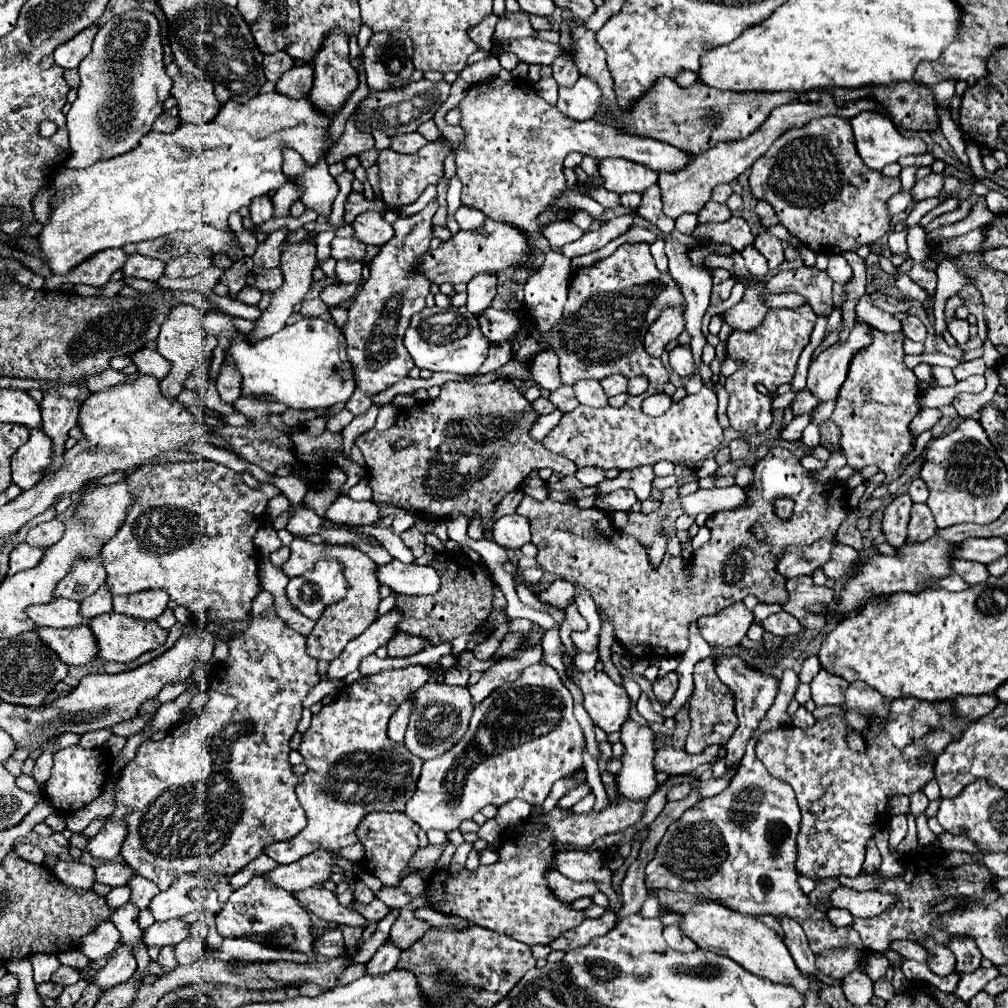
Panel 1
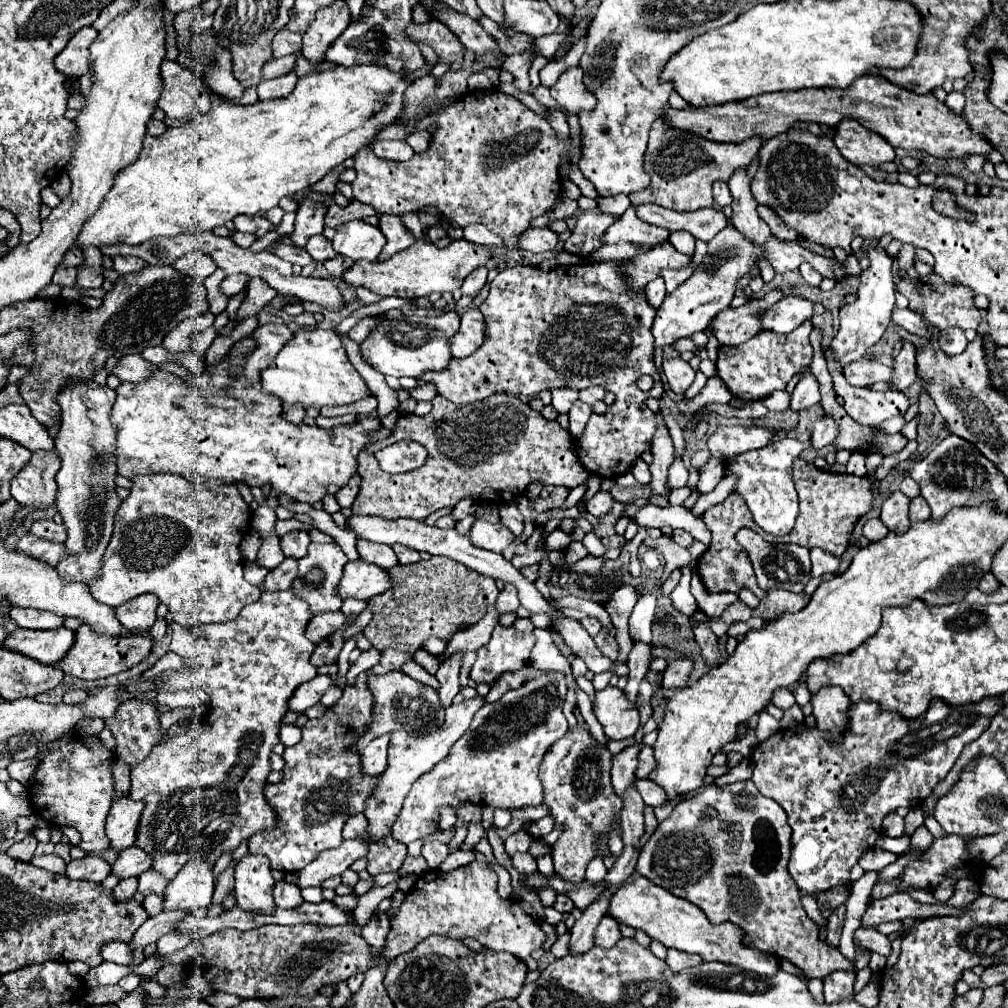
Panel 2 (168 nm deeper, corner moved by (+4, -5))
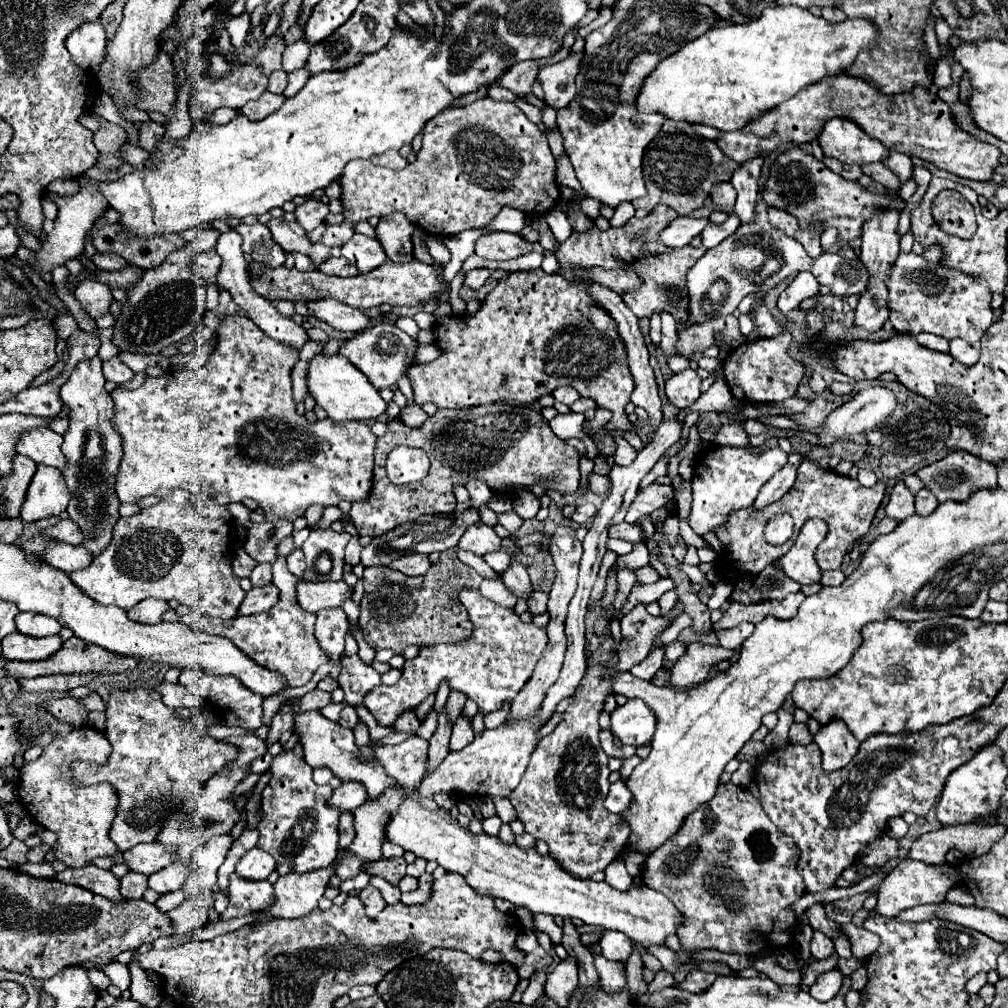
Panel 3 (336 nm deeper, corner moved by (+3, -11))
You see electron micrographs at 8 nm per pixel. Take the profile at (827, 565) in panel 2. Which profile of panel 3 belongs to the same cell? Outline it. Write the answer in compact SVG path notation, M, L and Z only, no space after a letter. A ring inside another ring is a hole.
M809 520L791 550L777 560L779 568L799 584L815 584L821 580L821 568L815 560L815 550L825 538L825 522Z

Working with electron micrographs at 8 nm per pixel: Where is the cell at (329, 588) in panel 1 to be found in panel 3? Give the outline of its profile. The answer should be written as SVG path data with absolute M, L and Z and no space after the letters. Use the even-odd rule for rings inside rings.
M311 530L309 538L301 546L307 568L303 572L305 582L319 580L341 580L345 566L345 548L351 536L347 532L337 534L335 530Z

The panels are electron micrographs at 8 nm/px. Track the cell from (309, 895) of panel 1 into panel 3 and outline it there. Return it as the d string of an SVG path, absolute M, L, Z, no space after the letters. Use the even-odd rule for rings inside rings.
M231 874L229 884L229 906L219 916L221 920L231 920L237 916L245 916L251 912L259 912L263 908L269 908L275 902L273 896L273 884L263 880L241 880L241 876Z

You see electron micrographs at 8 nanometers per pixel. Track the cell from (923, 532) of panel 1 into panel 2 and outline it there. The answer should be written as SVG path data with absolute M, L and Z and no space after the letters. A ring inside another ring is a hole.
M916 496L910 502L910 520L920 522L920 520L928 520L928 516L930 516L930 506L924 502L922 496Z

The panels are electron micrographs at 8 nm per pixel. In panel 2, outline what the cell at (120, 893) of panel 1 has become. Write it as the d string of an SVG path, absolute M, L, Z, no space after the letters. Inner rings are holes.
M124 878L114 888L114 898L116 900L126 900L126 898L132 898L134 894L136 894L136 878Z

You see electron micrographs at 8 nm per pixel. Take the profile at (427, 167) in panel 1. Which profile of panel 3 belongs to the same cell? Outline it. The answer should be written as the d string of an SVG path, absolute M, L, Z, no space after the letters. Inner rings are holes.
M489 96L461 108L443 110L431 118L423 128L423 146L417 160L405 170L389 170L369 160L351 160L345 166L339 182L343 188L343 204L349 210L349 216L345 216L343 224L329 226L325 230L323 238L317 242L317 248L313 248L315 266L331 256L329 250L333 246L341 246L353 236L353 228L359 220L367 220L371 216L383 218L391 212L403 212L415 226L433 236L453 236L463 230L483 230L505 206L517 208L525 214L547 214L557 206L560 197L555 181L555 160L545 132L533 124L515 102L495 102Z

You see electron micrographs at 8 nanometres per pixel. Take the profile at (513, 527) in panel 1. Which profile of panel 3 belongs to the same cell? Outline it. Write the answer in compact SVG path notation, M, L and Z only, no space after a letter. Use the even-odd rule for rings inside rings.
M477 522L465 530L465 534L459 540L459 548L469 550L477 556L485 556L489 552L497 552L501 548L501 542L503 538L497 536L493 528Z

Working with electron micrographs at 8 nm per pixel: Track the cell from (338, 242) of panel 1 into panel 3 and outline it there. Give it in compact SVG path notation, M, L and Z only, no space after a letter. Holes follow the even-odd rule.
M271 220L267 226L273 232L273 240L277 240L277 244L281 244L287 252L295 250L301 254L309 254L309 250L313 248L313 242L309 242L307 232L297 222Z

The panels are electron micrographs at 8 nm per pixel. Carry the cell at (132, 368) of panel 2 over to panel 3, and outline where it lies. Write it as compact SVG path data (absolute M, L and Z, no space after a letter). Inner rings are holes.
M117 356L111 358L109 362L103 362L103 374L105 374L105 378L107 378L109 382L113 382L113 384L117 384L117 386L133 380L133 376L135 376L133 370L127 368Z

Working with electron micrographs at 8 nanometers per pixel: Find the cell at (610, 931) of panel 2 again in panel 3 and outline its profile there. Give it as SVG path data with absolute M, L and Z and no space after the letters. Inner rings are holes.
M605 932L599 946L601 946L603 956L607 960L615 960L615 962L625 962L629 958L629 954L633 952L631 940L623 932Z

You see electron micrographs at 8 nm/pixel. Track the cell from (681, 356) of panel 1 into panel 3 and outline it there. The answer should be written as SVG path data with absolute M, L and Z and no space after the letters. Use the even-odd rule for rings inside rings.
M687 368L683 372L673 374L665 382L665 392L667 392L667 398L671 404L675 404L677 408L687 408L699 398L699 394L701 394L699 386L701 386L701 378L697 376L695 370Z

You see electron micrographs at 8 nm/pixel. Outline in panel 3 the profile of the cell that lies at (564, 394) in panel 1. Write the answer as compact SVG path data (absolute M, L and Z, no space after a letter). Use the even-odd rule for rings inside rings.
M557 388L553 392L553 398L555 398L555 402L561 402L565 406L571 406L579 398L579 394L577 394L575 388Z

